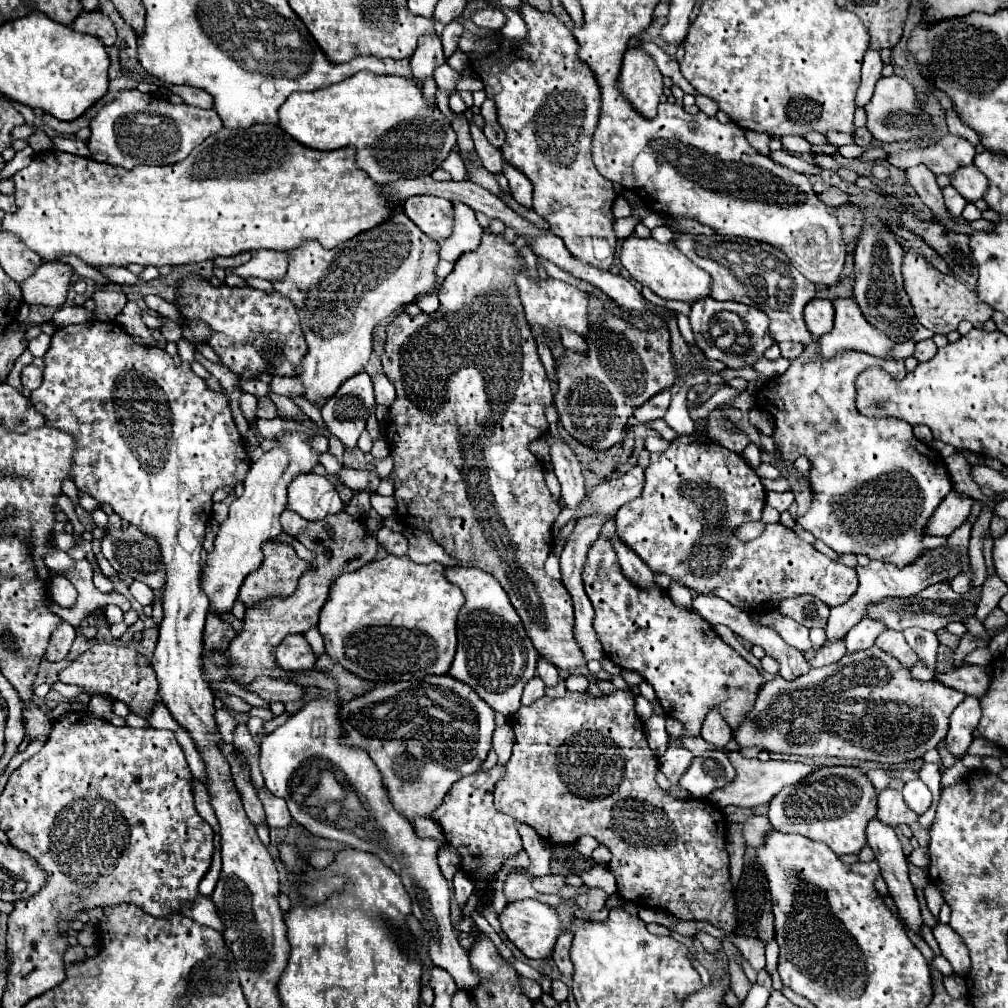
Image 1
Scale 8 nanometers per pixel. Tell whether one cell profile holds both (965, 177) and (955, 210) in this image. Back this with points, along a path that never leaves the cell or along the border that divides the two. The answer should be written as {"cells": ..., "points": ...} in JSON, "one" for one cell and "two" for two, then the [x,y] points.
{"cells":"two","points":[[951,185],[954,188],[956,188],[956,190],[969,203]]}

